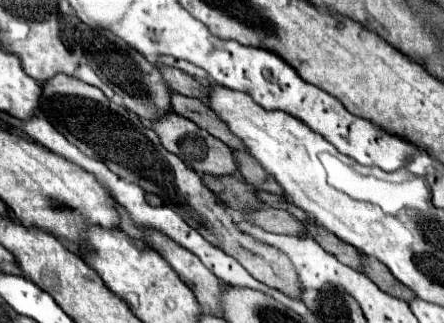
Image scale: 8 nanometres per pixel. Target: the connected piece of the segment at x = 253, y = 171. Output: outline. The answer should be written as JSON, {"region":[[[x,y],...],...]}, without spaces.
{"region":[[[235,151],[235,159],[239,161],[239,173],[243,175],[245,183],[253,185],[257,191],[267,191],[267,193],[275,193],[275,195],[285,195],[281,187],[277,189],[275,177],[271,177],[265,169],[261,169],[261,165],[259,165],[247,151]]]}

